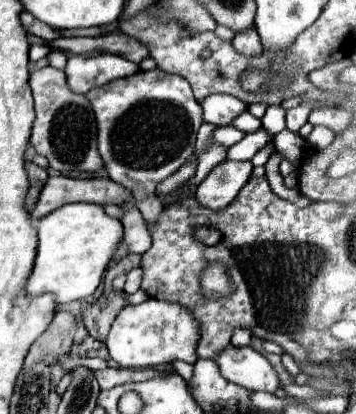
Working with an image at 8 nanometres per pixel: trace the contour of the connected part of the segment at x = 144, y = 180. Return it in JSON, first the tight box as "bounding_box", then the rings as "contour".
{"bounding_box":[87,68,203,222],"contour":[[[159,68],[147,72],[139,70],[133,76],[89,90],[87,98],[95,112],[99,154],[109,178],[125,186],[133,194],[133,202],[143,218],[153,222],[163,210],[161,202],[151,202],[157,184],[177,172],[193,156],[195,136],[203,124],[201,104],[193,98],[185,78]]]}

